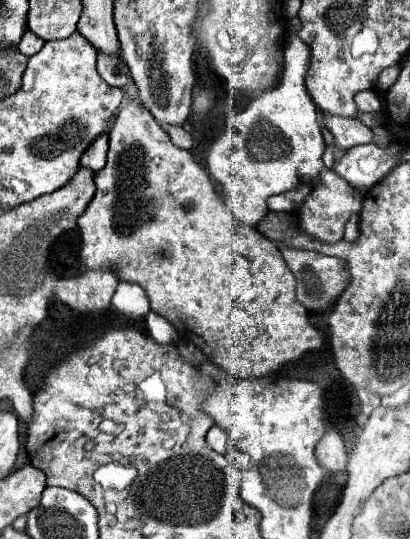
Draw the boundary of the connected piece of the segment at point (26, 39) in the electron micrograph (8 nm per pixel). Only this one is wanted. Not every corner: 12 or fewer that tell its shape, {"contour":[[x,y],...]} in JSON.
{"contour":[[26,31],[18,49],[24,55],[36,55],[44,45],[32,31]]}

